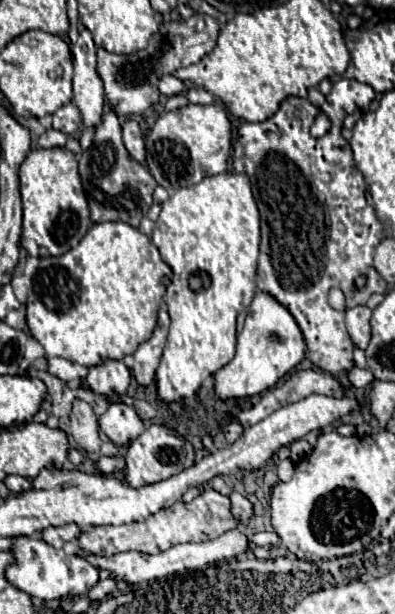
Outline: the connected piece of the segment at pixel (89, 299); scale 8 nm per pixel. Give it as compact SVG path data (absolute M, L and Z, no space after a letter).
M122 221L96 223L68 253L40 259L38 273L34 275L28 293L26 323L32 337L44 347L48 359L64 357L86 367L100 365L108 359L124 359L126 355L132 355L140 343L150 339L158 319L158 305L170 279L170 267L160 259L158 249L144 233Z

